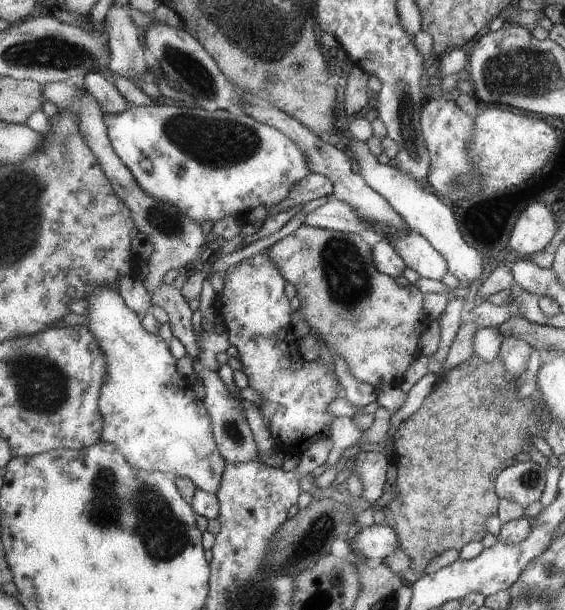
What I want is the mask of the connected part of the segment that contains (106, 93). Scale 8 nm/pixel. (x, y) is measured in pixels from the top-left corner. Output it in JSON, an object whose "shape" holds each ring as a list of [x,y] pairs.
{"shape":[[[88,72],[84,74],[83,87],[96,99],[102,114],[115,115],[123,110],[134,106],[127,101],[117,90],[116,87],[105,79],[100,72]]]}

